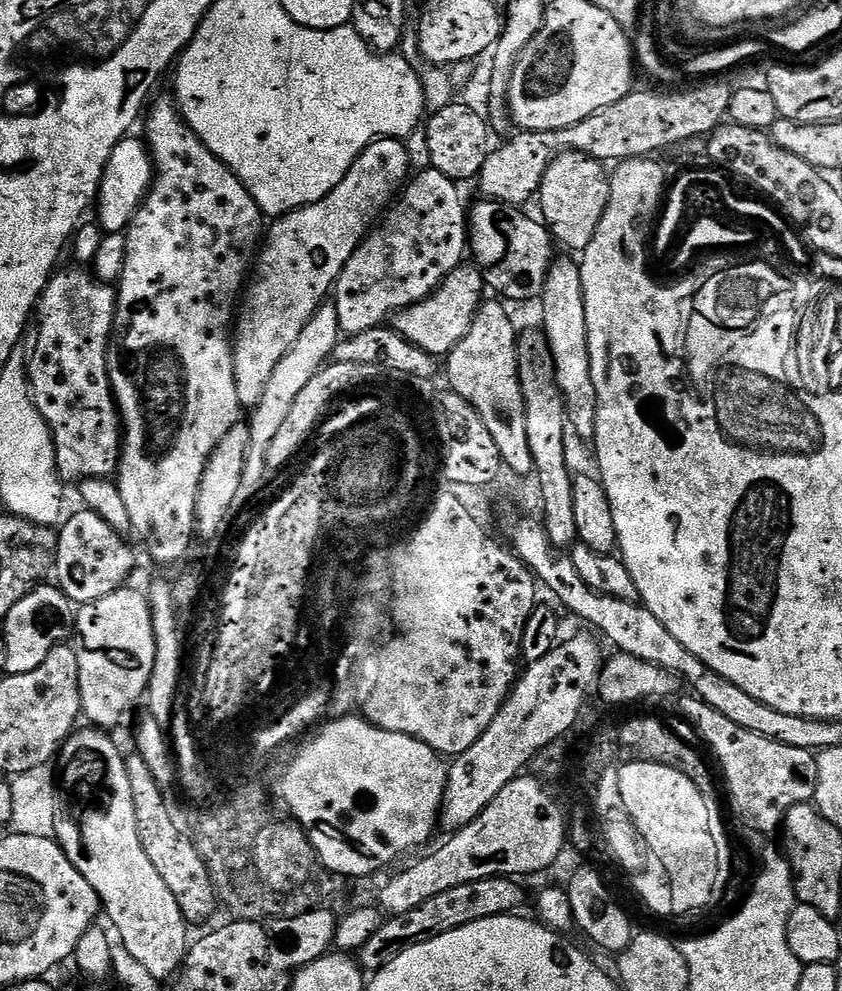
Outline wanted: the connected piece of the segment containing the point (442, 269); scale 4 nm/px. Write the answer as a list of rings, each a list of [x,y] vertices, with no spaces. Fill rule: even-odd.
[[[433,167],[416,175],[411,177],[410,183],[399,193],[395,203],[387,209],[383,219],[354,250],[350,262],[346,262],[342,274],[336,280],[334,310],[340,318],[341,333],[357,336],[363,331],[387,325],[396,313],[427,299],[458,265],[465,263],[466,253],[470,248],[470,237],[466,204],[464,208],[464,200],[456,189],[459,188],[457,181],[451,180]]]

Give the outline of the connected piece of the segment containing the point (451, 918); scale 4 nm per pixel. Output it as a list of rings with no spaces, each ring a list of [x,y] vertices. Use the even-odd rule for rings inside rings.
[[[491,876],[478,882],[466,882],[466,886],[454,886],[454,890],[445,890],[443,894],[437,894],[430,898],[430,902],[422,902],[414,910],[410,910],[401,916],[385,919],[384,924],[359,949],[358,963],[365,973],[375,974],[380,972],[402,950],[410,950],[410,946],[418,946],[422,942],[430,942],[430,938],[438,938],[438,934],[446,934],[450,930],[458,930],[458,926],[470,926],[470,922],[478,922],[482,918],[494,918],[495,916],[510,916],[521,911],[524,904],[523,883],[512,878]]]

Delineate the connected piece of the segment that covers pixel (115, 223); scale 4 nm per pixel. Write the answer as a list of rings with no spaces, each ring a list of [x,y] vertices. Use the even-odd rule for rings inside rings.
[[[129,134],[114,146],[110,154],[110,162],[106,162],[106,170],[102,174],[100,193],[96,196],[94,216],[101,228],[108,234],[127,233],[132,220],[138,214],[140,205],[148,196],[154,181],[154,165],[152,153],[149,152],[147,143],[140,140],[136,134]]]

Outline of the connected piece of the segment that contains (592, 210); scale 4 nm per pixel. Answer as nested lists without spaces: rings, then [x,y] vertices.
[[[564,152],[549,163],[542,178],[538,201],[544,211],[543,219],[553,237],[559,243],[561,240],[566,247],[573,248],[577,254],[583,253],[584,248],[590,246],[598,230],[598,222],[602,222],[602,214],[608,209],[612,185],[609,173],[604,173],[604,168],[601,161],[593,160],[582,152]]]

